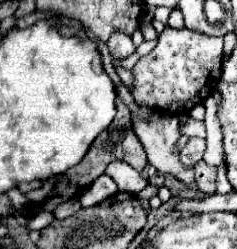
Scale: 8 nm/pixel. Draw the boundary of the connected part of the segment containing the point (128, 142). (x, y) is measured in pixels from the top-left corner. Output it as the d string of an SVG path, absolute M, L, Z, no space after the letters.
M116 100L116 110L118 110L118 112L116 112L116 118L114 118L112 124L90 144L86 156L82 158L82 162L80 162L78 166L70 168L62 178L54 180L54 188L52 188L52 192L48 194L48 198L46 198L44 202L40 202L40 204L30 204L30 206L28 206L28 214L30 214L30 216L34 216L34 214L38 214L38 212L44 212L44 210L46 210L46 212L52 212L58 204L74 198L74 196L78 194L78 190L90 186L98 176L102 176L104 170L106 170L106 166L108 166L110 162L114 162L114 160L124 160L126 164L130 164L130 166L132 166L134 170L138 170L138 172L144 170L144 166L148 164L148 162L146 162L146 152L142 152L142 144L140 144L140 140L136 138L134 130L130 128L130 118L126 116L126 104L120 102L120 100Z

